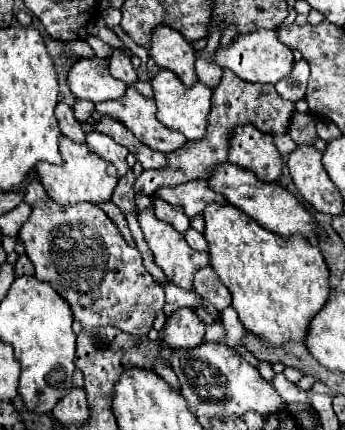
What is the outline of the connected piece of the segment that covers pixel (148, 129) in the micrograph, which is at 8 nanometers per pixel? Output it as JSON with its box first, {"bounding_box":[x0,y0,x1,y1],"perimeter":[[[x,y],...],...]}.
{"bounding_box":[94,88,188,154],"perimeter":[[[128,88],[124,98],[112,102],[98,102],[94,108],[100,114],[108,114],[120,120],[142,144],[150,146],[152,150],[170,154],[178,148],[184,148],[184,142],[188,142],[184,136],[180,136],[180,132],[164,128],[164,124],[156,120],[154,100],[144,98],[134,88]]]}

